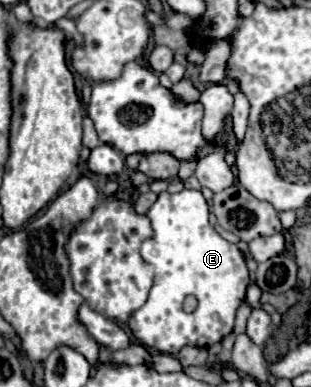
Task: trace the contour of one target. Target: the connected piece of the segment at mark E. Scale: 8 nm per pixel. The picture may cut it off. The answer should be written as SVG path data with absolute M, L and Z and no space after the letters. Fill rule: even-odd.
M183 189L179 193L163 191L159 193L157 201L147 211L147 215L151 219L155 235L153 239L143 243L141 255L147 263L155 267L155 285L149 293L147 303L133 313L129 321L131 331L143 345L153 347L161 353L171 353L171 355L175 355L185 345L209 347L213 343L219 343L225 335L233 331L235 311L245 301L245 291L247 291L247 285L251 283L249 269L245 265L245 259L241 257L241 251L237 249L235 243L229 243L213 229L213 225L209 223L209 205L201 191L195 191L195 189ZM187 295L195 295L199 301L193 313L183 311L183 299Z

